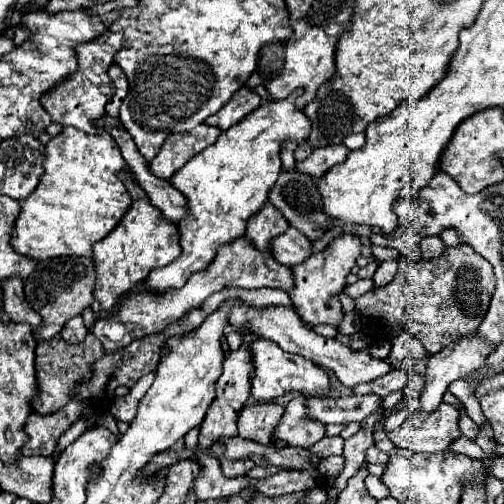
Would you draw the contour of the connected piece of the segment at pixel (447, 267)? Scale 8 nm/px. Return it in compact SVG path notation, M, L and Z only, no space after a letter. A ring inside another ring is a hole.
M449 246L439 258L407 262L401 260L395 278L355 300L355 310L367 320L365 326L403 328L419 338L429 354L441 352L447 344L459 342L477 332L495 290L493 268L471 246Z

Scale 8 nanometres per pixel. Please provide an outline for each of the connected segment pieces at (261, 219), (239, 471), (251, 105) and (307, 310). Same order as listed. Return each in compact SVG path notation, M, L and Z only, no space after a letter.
M271 204L263 206L263 210L259 210L259 214L255 214L255 218L251 218L251 222L247 222L247 234L245 238L261 252L271 254L271 240L279 234L283 234L289 228L289 222L283 218L283 214L279 214Z
M221 460L221 470L227 478L237 478L247 474L255 464L251 460Z
M243 86L239 88L231 100L211 118L207 118L207 124L211 126L219 126L221 130L227 130L229 126L233 126L235 122L243 120L251 110L255 110L261 104L261 96L255 94L251 88Z
M341 234L323 252L313 254L299 266L291 268L291 272L295 276L295 286L289 292L289 296L291 296L295 310L303 322L307 322L307 324L335 324L335 328L339 328L345 314L343 314L337 294L345 286L345 276L355 266L359 256L361 256L359 236L357 234Z

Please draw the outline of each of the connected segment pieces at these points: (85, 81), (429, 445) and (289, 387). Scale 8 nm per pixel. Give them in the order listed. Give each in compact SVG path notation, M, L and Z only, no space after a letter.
M107 32L99 38L79 46L79 70L77 74L71 74L63 86L57 86L47 98L43 98L43 108L49 112L51 120L61 126L73 126L77 130L83 130L87 134L97 134L95 122L105 116L105 106L115 94L113 80L109 78L109 68L113 64L115 54L121 50L121 32Z
M441 404L439 410L427 414L427 418L415 418L415 414L411 414L401 428L389 432L389 440L413 452L443 452L461 436L457 422L459 410L451 404Z
M259 338L257 342L251 344L253 348L253 366L255 366L255 378L253 378L253 398L259 402L269 402L275 400L281 394L287 392L303 392L307 396L325 396L329 392L329 376L327 372L311 360L299 356L299 354L289 354L283 352L275 342Z

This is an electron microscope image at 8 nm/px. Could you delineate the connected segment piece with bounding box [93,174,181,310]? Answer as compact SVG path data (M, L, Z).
M121 174L121 178L133 198L131 210L123 216L119 226L111 234L107 234L107 238L99 240L93 246L93 262L99 274L95 298L101 302L103 310L113 310L121 296L133 286L141 284L153 268L167 266L181 254L177 226L159 218L159 212L155 210L155 206L151 206L151 202L147 202L147 194L143 194L143 190L131 180L131 174Z

